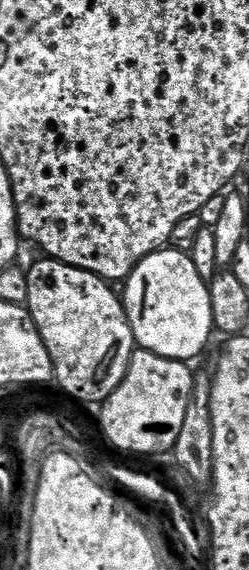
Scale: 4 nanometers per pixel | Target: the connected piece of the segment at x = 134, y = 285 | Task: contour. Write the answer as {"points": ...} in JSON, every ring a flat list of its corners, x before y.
{"points":[[168,246,147,256,131,272,122,289,123,308,142,351,161,354,161,358,192,362,207,348,213,337,213,306,209,302,209,284,197,274,190,255]]}

